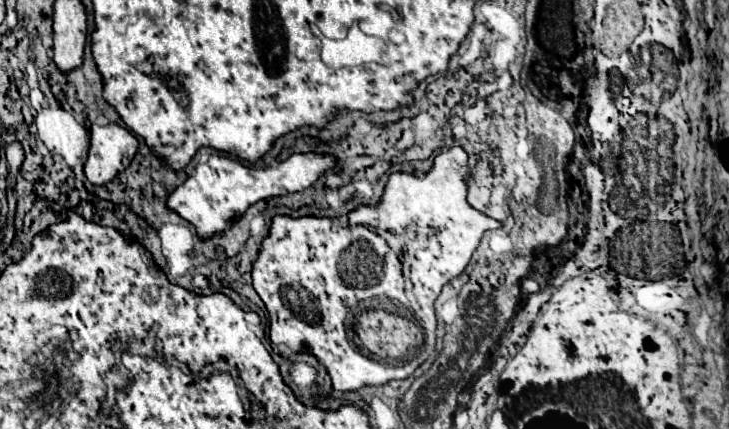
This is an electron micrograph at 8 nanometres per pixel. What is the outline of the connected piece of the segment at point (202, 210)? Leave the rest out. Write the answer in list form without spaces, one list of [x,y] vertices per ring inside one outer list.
[[[313,153],[291,155],[287,161],[267,169],[251,169],[227,157],[209,157],[207,163],[199,163],[195,167],[195,175],[191,175],[181,187],[177,187],[169,195],[167,209],[189,221],[195,227],[197,237],[207,241],[215,235],[225,233],[239,217],[245,215],[245,211],[253,203],[269,197],[303,191],[309,185],[313,185],[333,165],[335,159],[331,155],[313,155]]]

